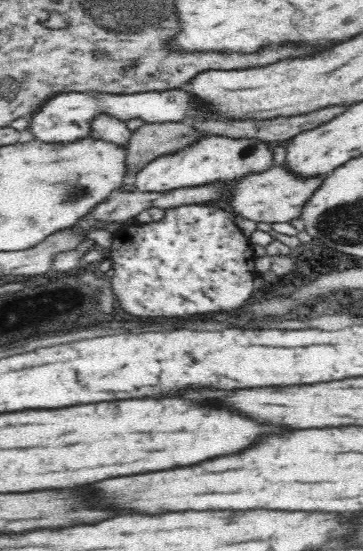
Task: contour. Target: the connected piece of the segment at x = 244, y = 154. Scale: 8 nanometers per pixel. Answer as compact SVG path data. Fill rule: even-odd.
M202 137L176 152L150 161L136 177L136 190L141 192L168 192L183 187L203 187L211 183L227 183L249 173L263 173L275 166L273 148L259 138Z

